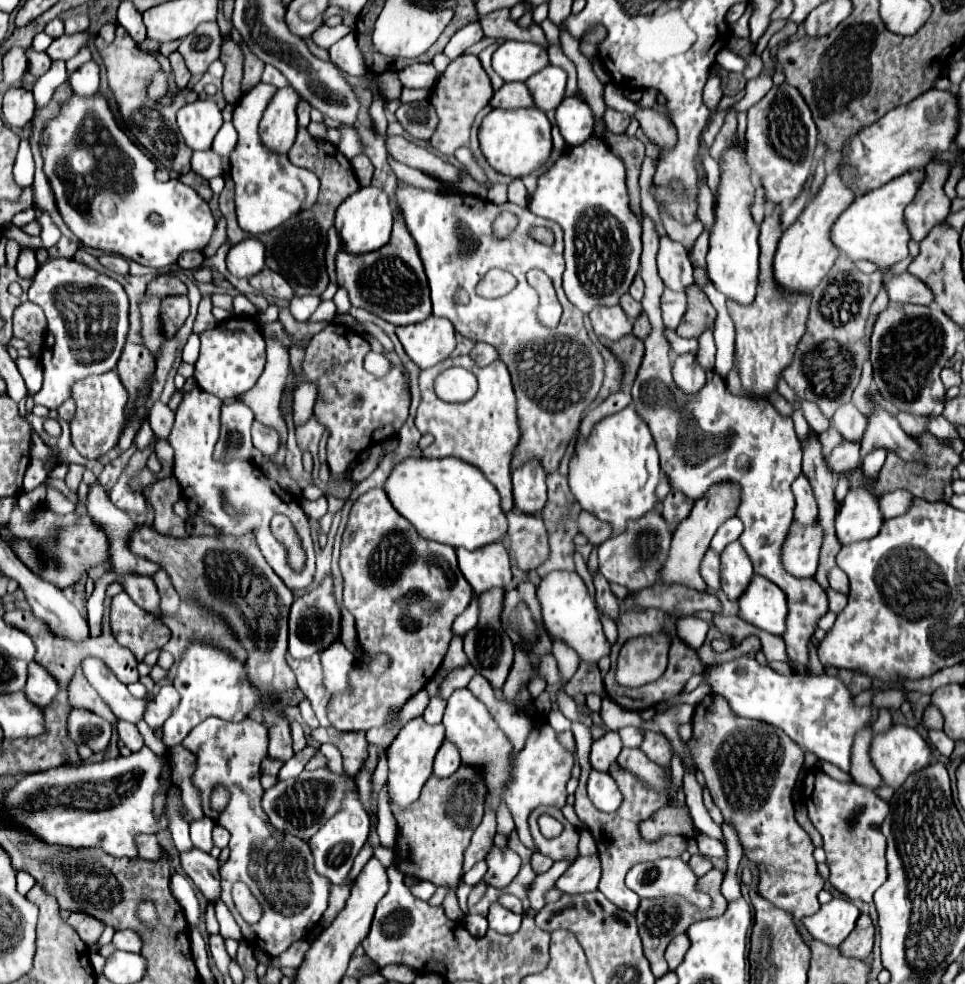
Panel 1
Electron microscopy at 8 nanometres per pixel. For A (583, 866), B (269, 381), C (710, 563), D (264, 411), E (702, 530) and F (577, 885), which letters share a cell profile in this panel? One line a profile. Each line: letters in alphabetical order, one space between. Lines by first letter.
A F
B D
C
E

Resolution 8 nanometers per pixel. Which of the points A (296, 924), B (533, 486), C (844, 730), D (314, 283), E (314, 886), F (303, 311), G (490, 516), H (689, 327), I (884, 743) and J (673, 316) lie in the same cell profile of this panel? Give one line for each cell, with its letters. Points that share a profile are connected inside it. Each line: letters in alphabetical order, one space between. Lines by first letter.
A E
B
C
D
F
G
H
I
J

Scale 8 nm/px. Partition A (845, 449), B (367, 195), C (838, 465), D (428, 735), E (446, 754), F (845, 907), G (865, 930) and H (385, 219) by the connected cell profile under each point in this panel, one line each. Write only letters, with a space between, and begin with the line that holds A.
A C
B H
D
E
F
G

